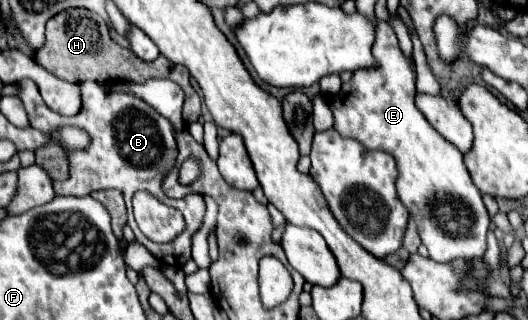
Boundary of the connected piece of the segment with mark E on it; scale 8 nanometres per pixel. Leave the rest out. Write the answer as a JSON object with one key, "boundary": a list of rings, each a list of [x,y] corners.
{"boundary":[[[382,20],[378,24],[372,54],[380,60],[380,72],[354,72],[352,80],[342,85],[334,104],[330,104],[334,128],[370,150],[384,150],[396,158],[400,172],[396,182],[398,196],[414,216],[422,244],[428,248],[432,260],[482,258],[490,216],[480,190],[474,188],[460,150],[440,138],[414,106],[416,72],[412,62],[402,54],[394,30]]]}

